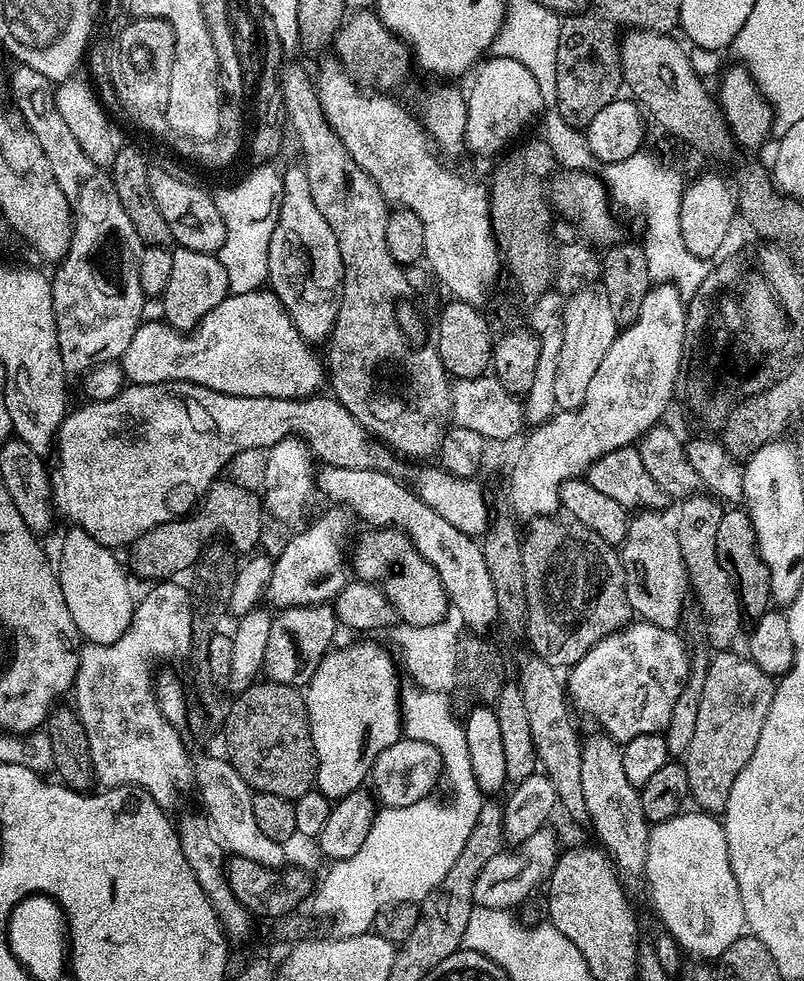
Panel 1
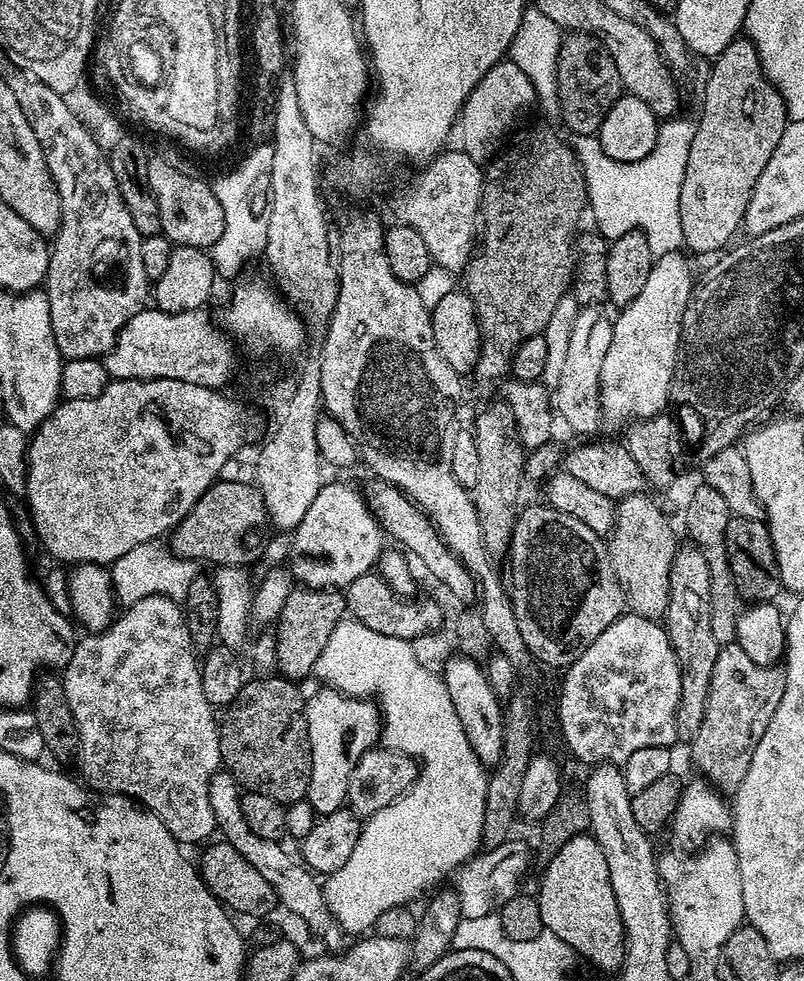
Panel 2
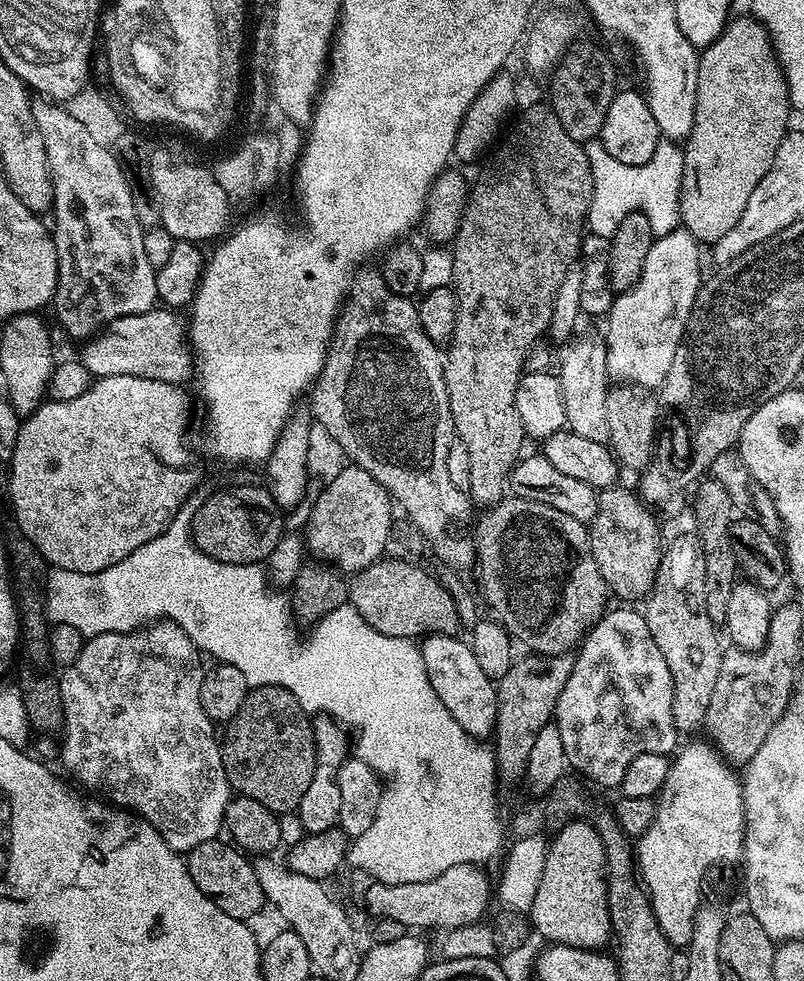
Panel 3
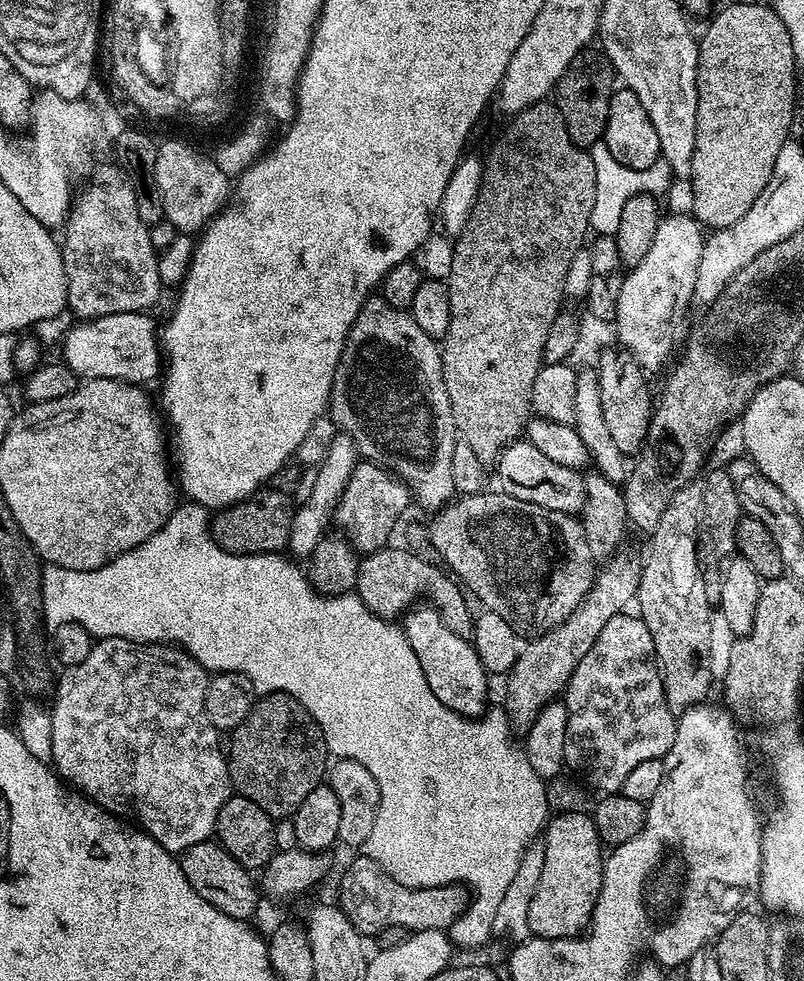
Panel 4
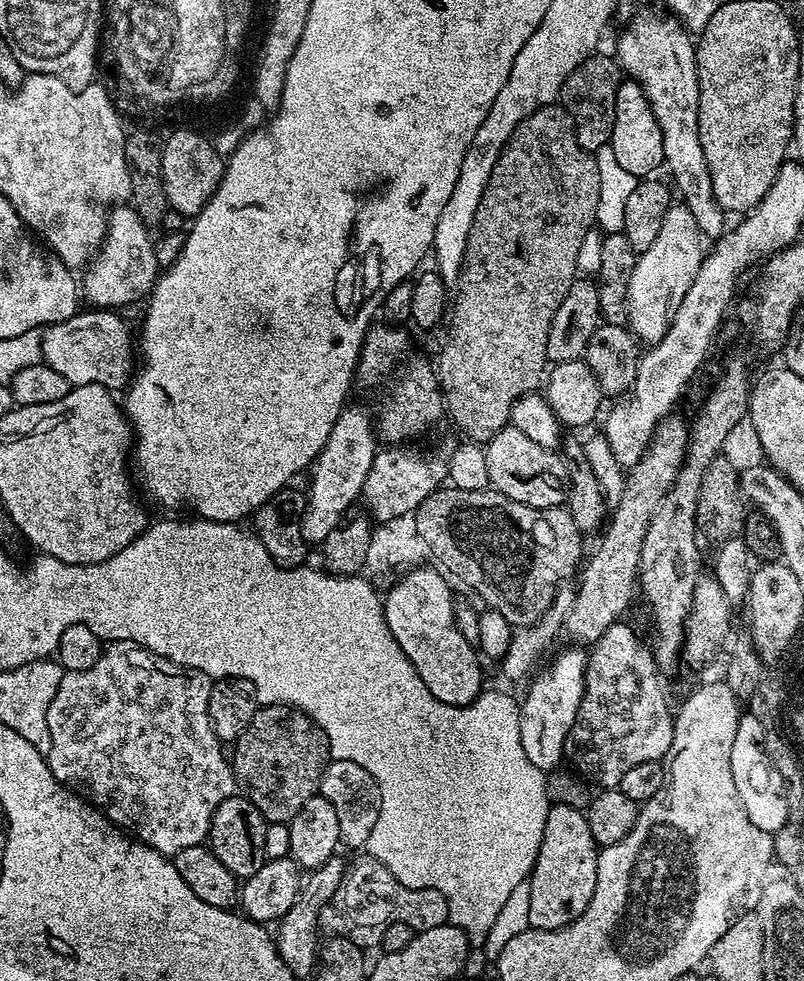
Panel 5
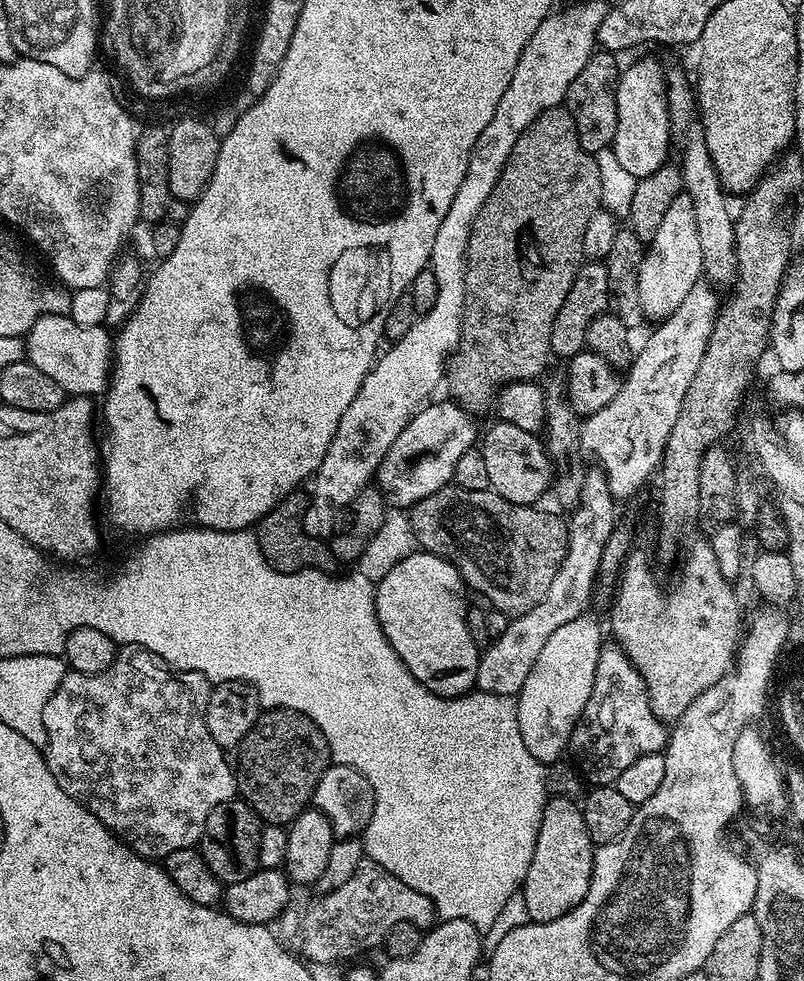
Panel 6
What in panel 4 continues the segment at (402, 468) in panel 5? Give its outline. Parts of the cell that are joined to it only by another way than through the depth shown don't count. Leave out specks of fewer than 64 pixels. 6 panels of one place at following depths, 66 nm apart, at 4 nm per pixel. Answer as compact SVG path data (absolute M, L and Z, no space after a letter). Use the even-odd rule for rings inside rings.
M357 463L355 470L350 474L344 493L335 506L335 527L340 527L337 529L350 537L357 553L378 551L391 541L388 539L391 538L392 531L397 531L398 521L408 508L408 500L410 504L408 486L400 477L379 464Z

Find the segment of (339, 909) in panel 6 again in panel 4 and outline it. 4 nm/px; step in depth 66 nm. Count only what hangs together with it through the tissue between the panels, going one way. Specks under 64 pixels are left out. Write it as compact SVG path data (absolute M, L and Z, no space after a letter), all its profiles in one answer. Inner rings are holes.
M357 856L357 860L345 870L340 880L338 907L365 937L375 938L380 930L388 926L402 926L409 933L448 930L468 906L470 896L461 885L443 884L437 888L402 886L386 875L369 856Z

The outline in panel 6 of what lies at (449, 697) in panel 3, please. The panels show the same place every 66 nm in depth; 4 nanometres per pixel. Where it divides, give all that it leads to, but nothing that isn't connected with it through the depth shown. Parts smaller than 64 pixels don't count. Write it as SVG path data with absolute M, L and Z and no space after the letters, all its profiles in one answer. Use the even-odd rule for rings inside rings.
M415 550L408 557L402 558L385 577L376 584L376 613L378 622L398 658L406 666L406 670L426 690L439 696L463 696L476 688L476 675L481 649L474 642L468 629L468 610L470 608L470 592L460 572L444 556L436 556L433 552Z

